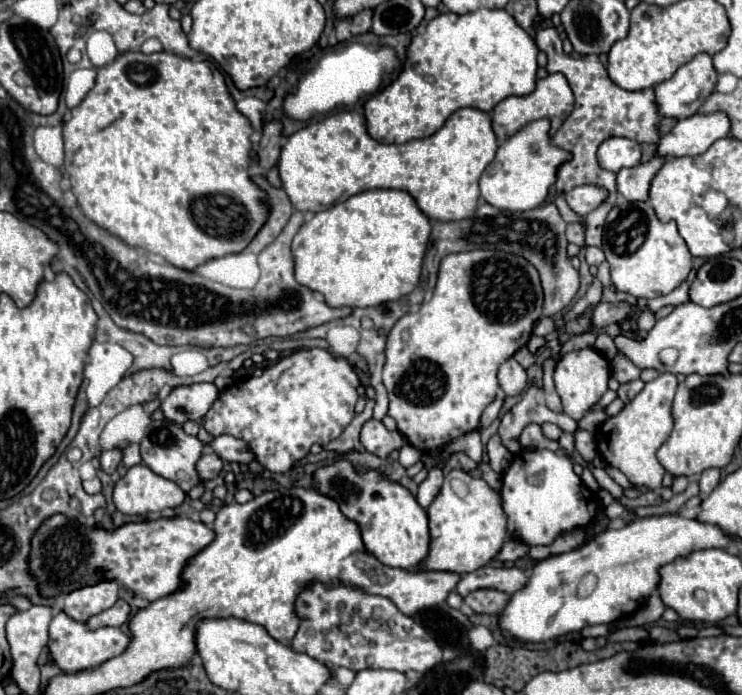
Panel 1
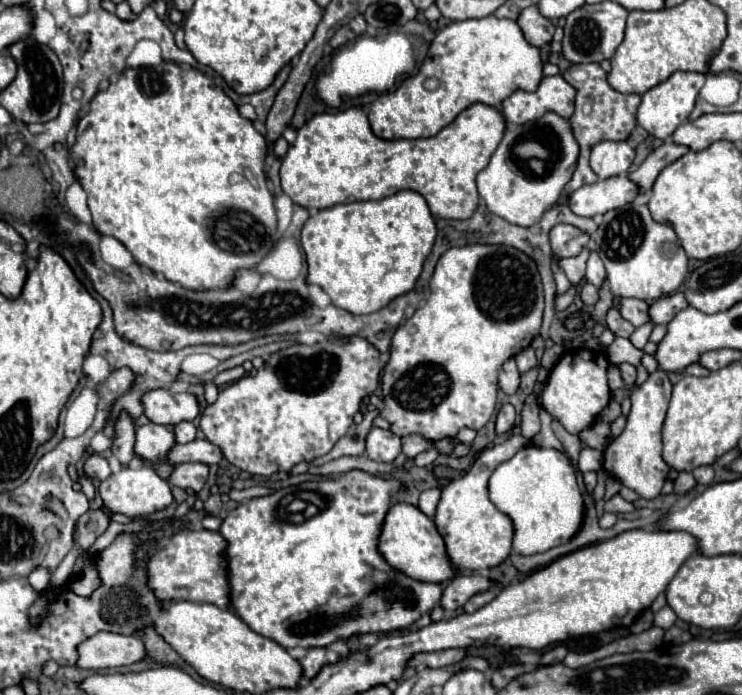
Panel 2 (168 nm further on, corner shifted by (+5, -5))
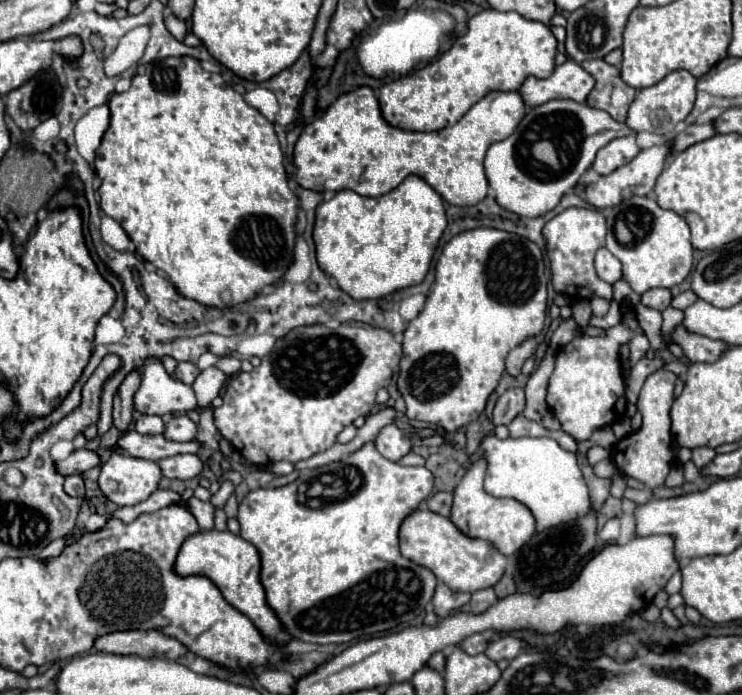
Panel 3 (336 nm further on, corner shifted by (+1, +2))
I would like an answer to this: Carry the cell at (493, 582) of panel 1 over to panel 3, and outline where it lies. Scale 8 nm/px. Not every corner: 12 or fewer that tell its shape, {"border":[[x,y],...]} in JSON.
{"border":[[439,583],[433,595],[435,613],[443,619],[469,603],[471,593],[451,591]]}

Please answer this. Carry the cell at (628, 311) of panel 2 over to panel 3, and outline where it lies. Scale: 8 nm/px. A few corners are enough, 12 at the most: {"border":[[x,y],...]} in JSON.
{"border":[[649,289],[641,295],[645,307],[663,311],[671,303],[669,289]]}

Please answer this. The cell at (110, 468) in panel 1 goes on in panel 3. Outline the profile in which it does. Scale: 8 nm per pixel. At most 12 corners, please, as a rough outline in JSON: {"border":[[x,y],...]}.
{"border":[[91,449],[73,451],[65,461],[57,461],[63,475],[83,473],[101,465]]}

